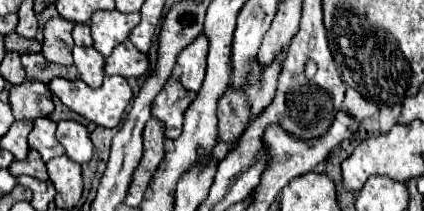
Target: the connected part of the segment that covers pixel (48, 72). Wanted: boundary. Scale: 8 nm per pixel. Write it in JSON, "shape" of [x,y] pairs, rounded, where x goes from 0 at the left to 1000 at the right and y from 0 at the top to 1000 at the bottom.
{"shape":[[[61,251],[52,261],[52,308],[61,327],[61,365],[71,384],[99,384],[99,393],[118,393],[118,374],[127,365],[156,365],[156,374],[184,374],[184,336],[170,318],[146,318],[132,299],[108,289],[108,270],[99,270],[99,251]]]}

